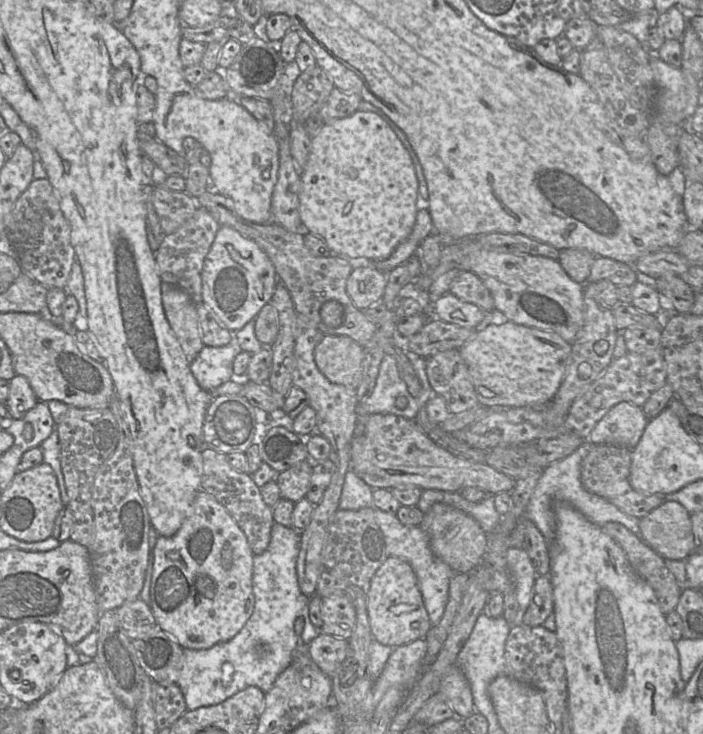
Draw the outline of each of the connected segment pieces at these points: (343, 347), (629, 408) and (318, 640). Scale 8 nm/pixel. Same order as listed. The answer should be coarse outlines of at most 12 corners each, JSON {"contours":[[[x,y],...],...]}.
{"contours":[[[325,335],[314,349],[318,370],[356,390],[363,347],[344,335]],[[629,402],[613,406],[588,440],[632,449],[648,423]],[[320,632],[308,647],[312,662],[331,677],[348,640]]]}

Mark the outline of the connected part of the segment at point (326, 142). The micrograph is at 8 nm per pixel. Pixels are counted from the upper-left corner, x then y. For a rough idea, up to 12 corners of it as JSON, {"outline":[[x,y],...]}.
{"outline":[[358,109],[312,137],[302,228],[390,257],[418,213],[413,160]]}

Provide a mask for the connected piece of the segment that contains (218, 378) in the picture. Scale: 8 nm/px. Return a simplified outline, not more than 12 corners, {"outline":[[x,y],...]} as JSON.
{"outline":[[233,339],[204,346],[189,363],[198,385],[211,392],[233,377],[241,348]]}

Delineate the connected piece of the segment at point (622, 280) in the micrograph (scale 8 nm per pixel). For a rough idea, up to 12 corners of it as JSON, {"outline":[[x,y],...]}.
{"outline":[[596,256],[589,281],[608,279],[617,286],[638,280],[633,265]]}

